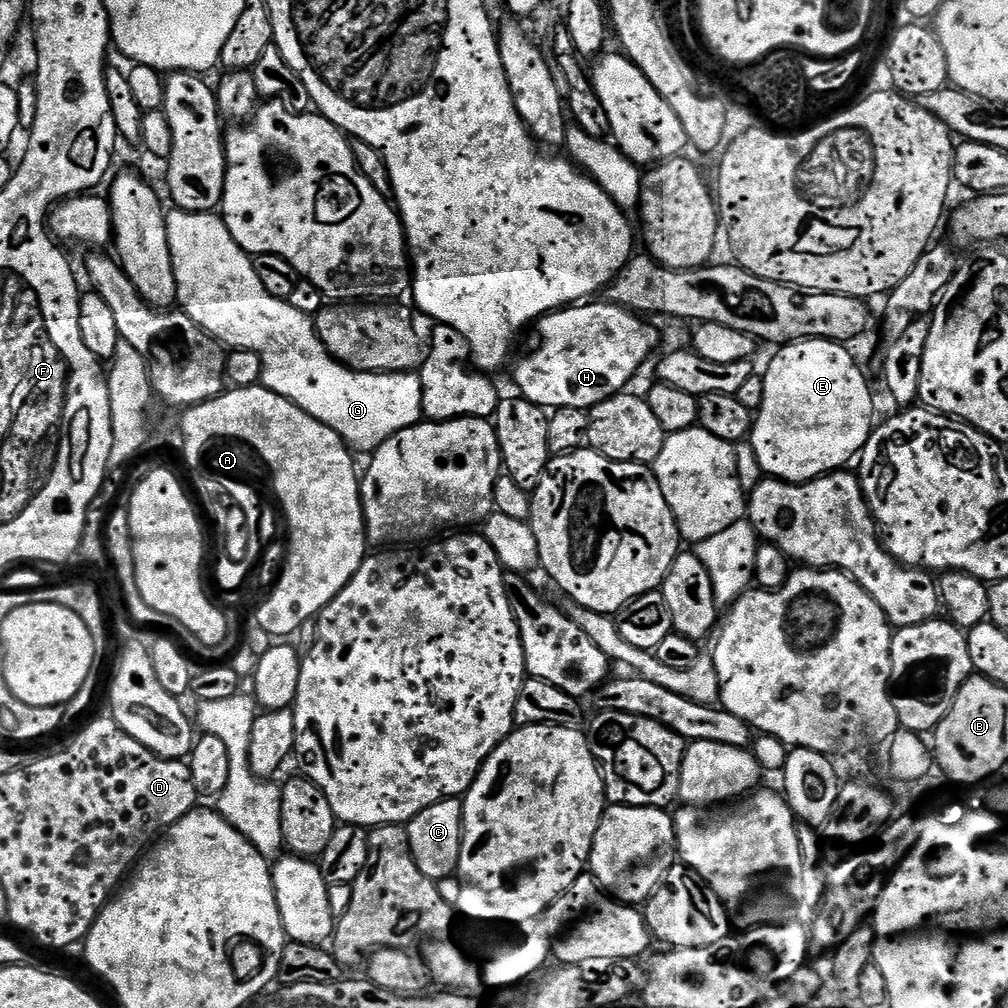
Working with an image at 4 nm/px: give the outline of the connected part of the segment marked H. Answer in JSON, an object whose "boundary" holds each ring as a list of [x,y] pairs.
{"boundary":[[[581,302],[575,306],[569,306],[559,309],[554,312],[549,312],[547,316],[540,317],[535,325],[534,331],[540,341],[536,344],[536,349],[533,352],[528,352],[516,364],[516,384],[520,387],[519,395],[525,400],[534,402],[540,408],[545,410],[555,410],[557,408],[582,408],[591,410],[598,402],[606,402],[606,398],[617,396],[622,391],[629,387],[628,384],[636,376],[636,371],[647,362],[652,356],[652,351],[658,348],[658,335],[654,326],[649,324],[643,315],[631,312],[629,308],[623,308],[611,302],[603,302],[604,304],[592,304],[596,302]]]}

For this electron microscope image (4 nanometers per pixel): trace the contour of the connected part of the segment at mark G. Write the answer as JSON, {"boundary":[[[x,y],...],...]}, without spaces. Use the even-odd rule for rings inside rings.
{"boundary":[[[172,210],[167,213],[170,254],[174,258],[174,278],[178,282],[178,304],[203,332],[220,341],[229,349],[241,348],[256,352],[262,358],[264,367],[263,387],[274,394],[294,402],[306,414],[318,422],[330,426],[344,439],[349,449],[357,453],[371,454],[394,434],[421,423],[422,382],[416,372],[355,372],[340,361],[335,360],[320,341],[316,333],[313,317],[294,310],[287,300],[274,298],[258,282],[258,274],[252,265],[253,257],[234,242],[226,226],[223,215],[216,212],[182,212]]]}

